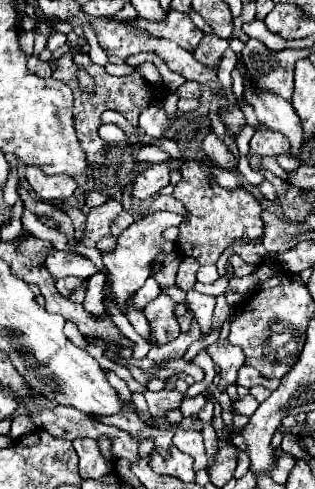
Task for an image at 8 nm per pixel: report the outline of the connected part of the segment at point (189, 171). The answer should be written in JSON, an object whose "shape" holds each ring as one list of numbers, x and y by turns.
{"shape":[[190,159,182,163,182,179,174,187,172,197,182,201,188,209,186,221,180,225,180,235,176,239,176,247,182,255,190,255,198,259,200,265,214,265,218,257,238,237,258,237,262,235,262,205,260,201,244,187,224,189,220,187,216,175,212,175,212,161,196,161]]}

